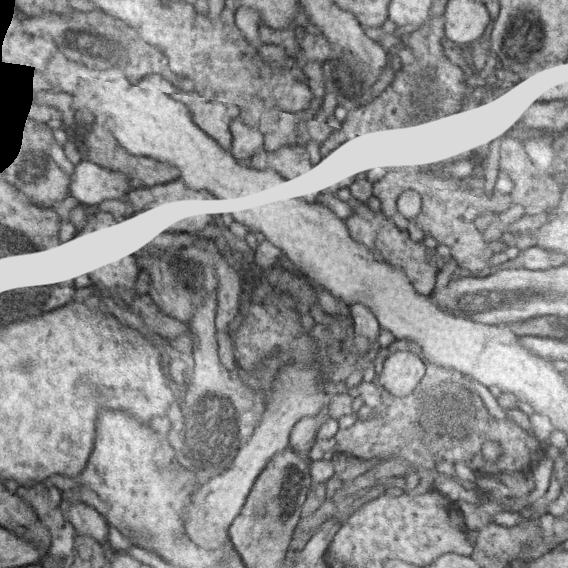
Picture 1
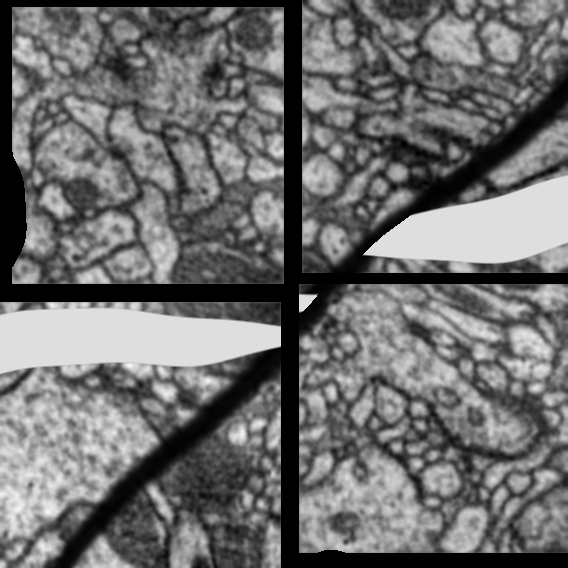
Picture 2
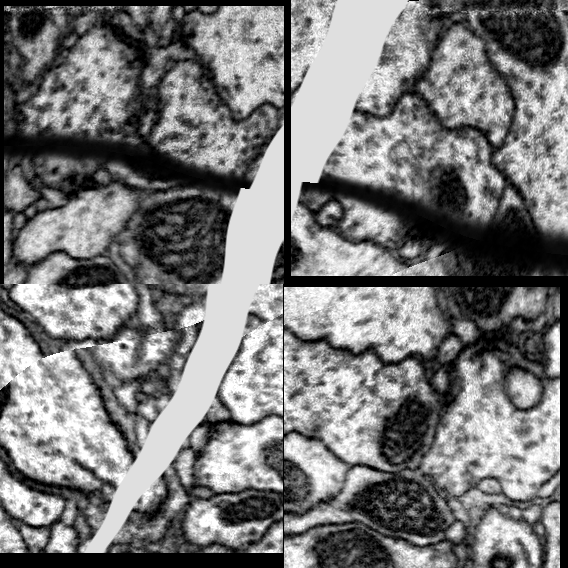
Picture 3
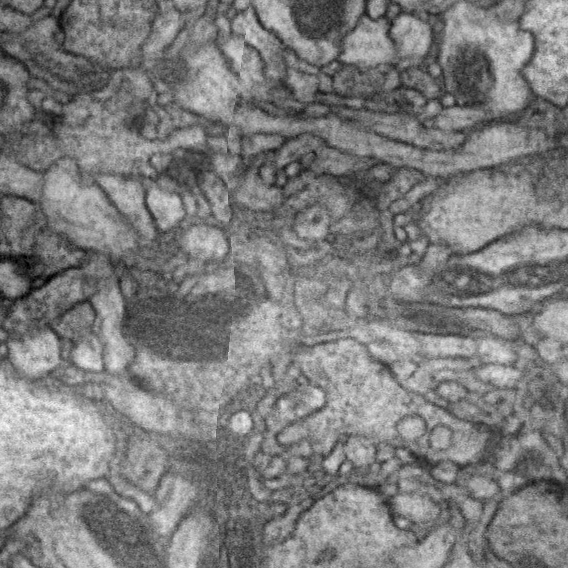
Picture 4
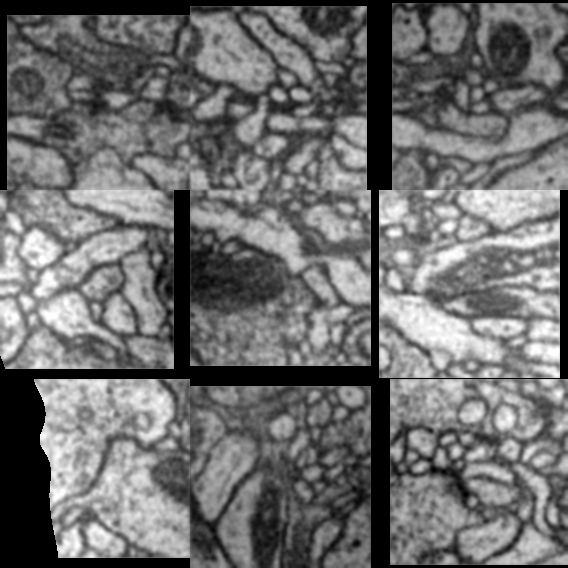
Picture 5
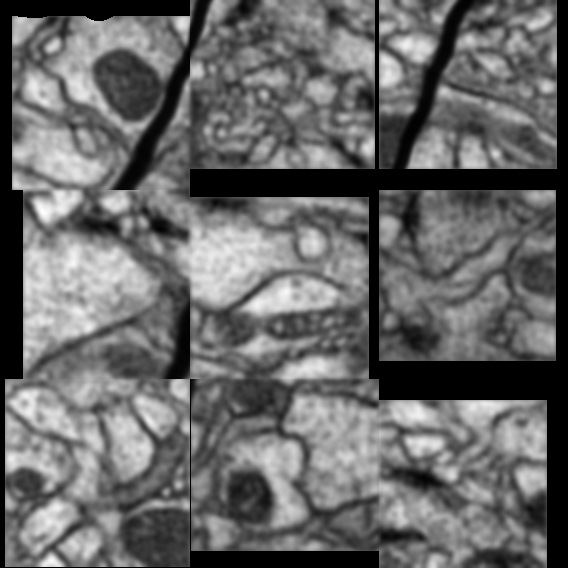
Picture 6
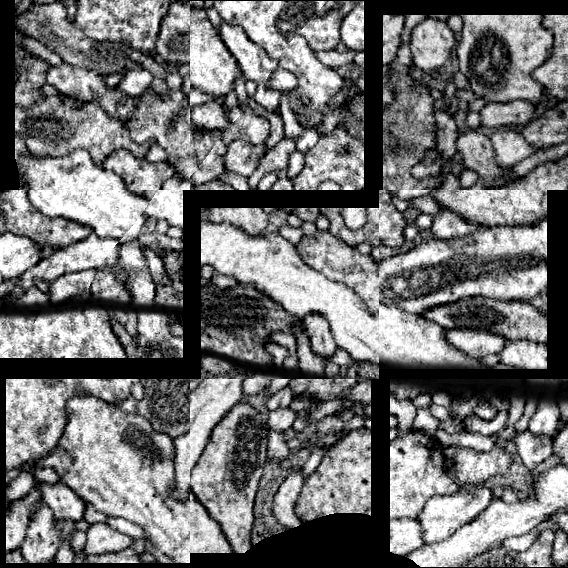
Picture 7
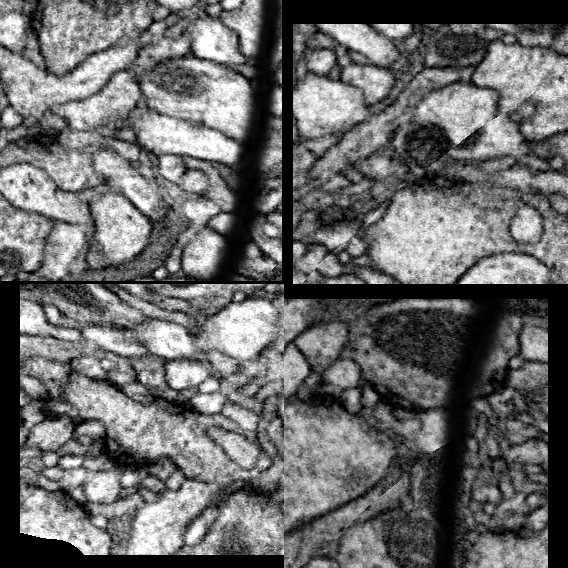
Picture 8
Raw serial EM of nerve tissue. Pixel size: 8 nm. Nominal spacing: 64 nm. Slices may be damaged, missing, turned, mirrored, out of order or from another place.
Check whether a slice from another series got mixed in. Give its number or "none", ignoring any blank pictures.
3

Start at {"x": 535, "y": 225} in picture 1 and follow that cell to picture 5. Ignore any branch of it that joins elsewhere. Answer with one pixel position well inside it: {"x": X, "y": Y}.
{"x": 434, "y": 192}

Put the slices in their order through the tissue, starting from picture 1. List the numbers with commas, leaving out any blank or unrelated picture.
1, 7, 5, 4, 2, 6, 8

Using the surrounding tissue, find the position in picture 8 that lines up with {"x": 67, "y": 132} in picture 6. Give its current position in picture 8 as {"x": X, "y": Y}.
{"x": 242, "y": 85}

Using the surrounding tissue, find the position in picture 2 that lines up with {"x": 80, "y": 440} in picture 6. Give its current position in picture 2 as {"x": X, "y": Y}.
{"x": 144, "y": 164}

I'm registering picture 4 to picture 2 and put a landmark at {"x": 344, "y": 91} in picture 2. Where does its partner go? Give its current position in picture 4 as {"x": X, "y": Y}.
{"x": 275, "y": 117}

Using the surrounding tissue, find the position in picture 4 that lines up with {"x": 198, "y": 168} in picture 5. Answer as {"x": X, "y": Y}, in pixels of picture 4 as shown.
{"x": 173, "y": 195}

